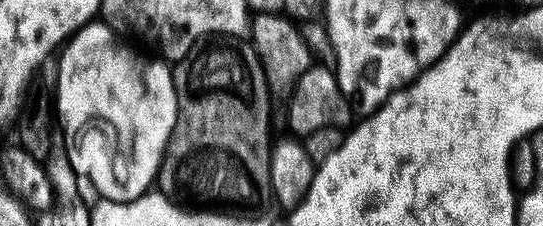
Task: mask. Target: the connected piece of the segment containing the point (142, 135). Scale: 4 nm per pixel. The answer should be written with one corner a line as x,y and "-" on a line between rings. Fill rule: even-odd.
92,21
65,43
56,59
57,114
62,124
77,134
77,146
70,148
68,159
84,177
86,174
93,181
95,189
113,190
107,194
108,201
123,202
150,193
149,185
156,180
161,161
166,161
169,141
177,126
179,93
168,61
132,54
128,44
120,42
112,28
108,21

